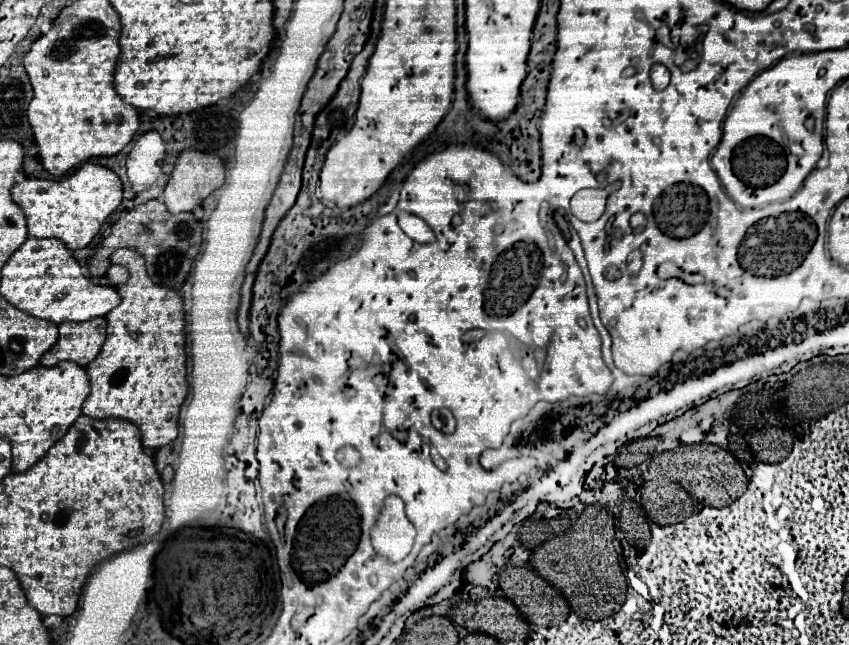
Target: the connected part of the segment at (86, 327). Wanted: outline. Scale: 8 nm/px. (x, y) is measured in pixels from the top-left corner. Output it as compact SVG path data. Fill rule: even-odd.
M96 317L84 323L60 323L60 337L56 345L42 355L40 363L52 367L60 361L74 361L78 365L88 365L106 341L106 319Z

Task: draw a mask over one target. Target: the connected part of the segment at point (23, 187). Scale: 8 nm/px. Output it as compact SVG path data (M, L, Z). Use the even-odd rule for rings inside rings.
M84 163L62 179L26 177L22 183L12 187L12 199L26 213L30 237L58 237L68 249L76 251L86 247L96 237L104 221L122 203L122 181L108 167Z

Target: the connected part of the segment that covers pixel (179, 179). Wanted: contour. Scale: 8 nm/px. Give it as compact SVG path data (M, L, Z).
M184 149L176 161L176 167L170 175L170 181L164 189L164 203L170 213L192 211L200 205L212 191L216 191L224 183L224 161L216 153L204 153L196 149Z

